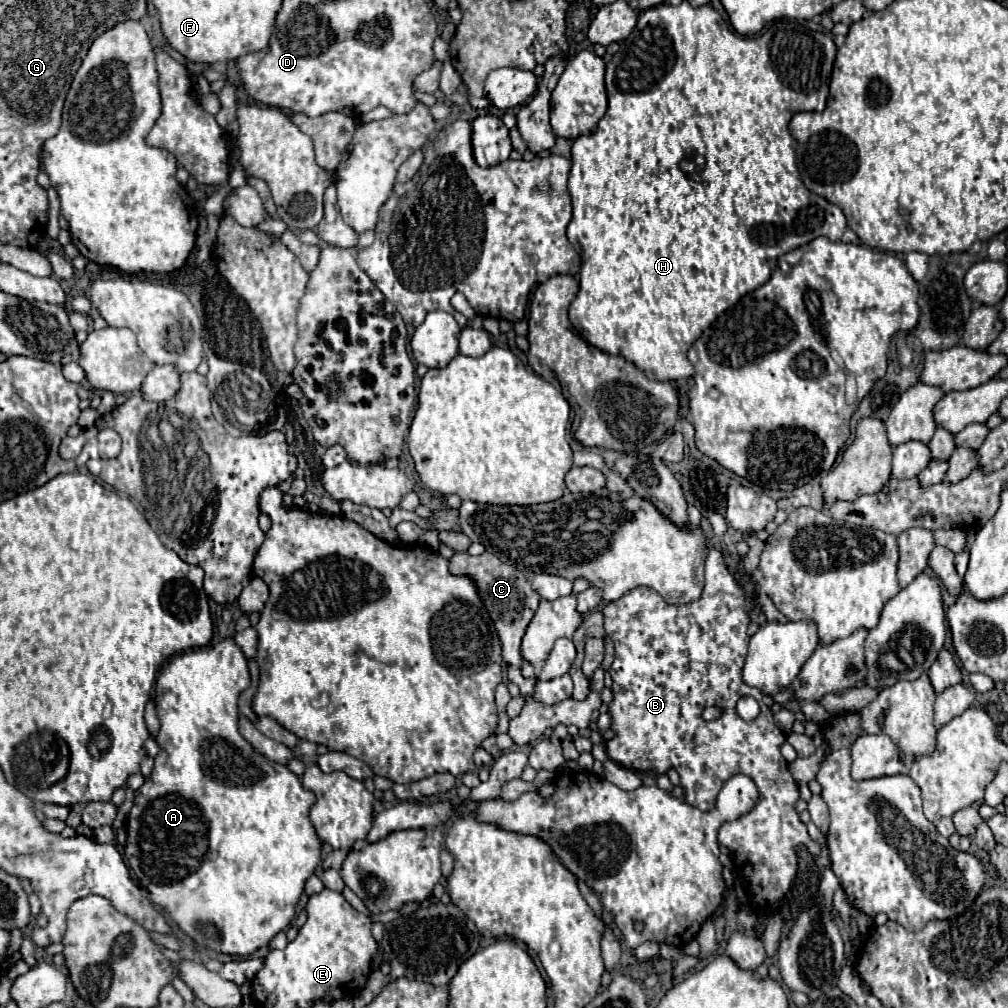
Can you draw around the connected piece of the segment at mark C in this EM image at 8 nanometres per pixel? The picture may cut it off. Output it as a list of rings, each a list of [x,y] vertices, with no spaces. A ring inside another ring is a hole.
[[[456,552],[450,558],[448,568],[450,568],[450,574],[468,576],[474,580],[480,600],[484,602],[484,606],[496,626],[496,632],[498,632],[498,638],[502,644],[504,662],[508,662],[512,666],[522,666],[524,664],[524,660],[520,656],[522,636],[524,636],[524,632],[538,608],[538,602],[540,602],[540,596],[532,590],[530,582],[524,578],[524,574],[516,566],[504,564],[498,556],[494,556],[490,552],[484,552],[480,556],[470,556],[468,552]]]

